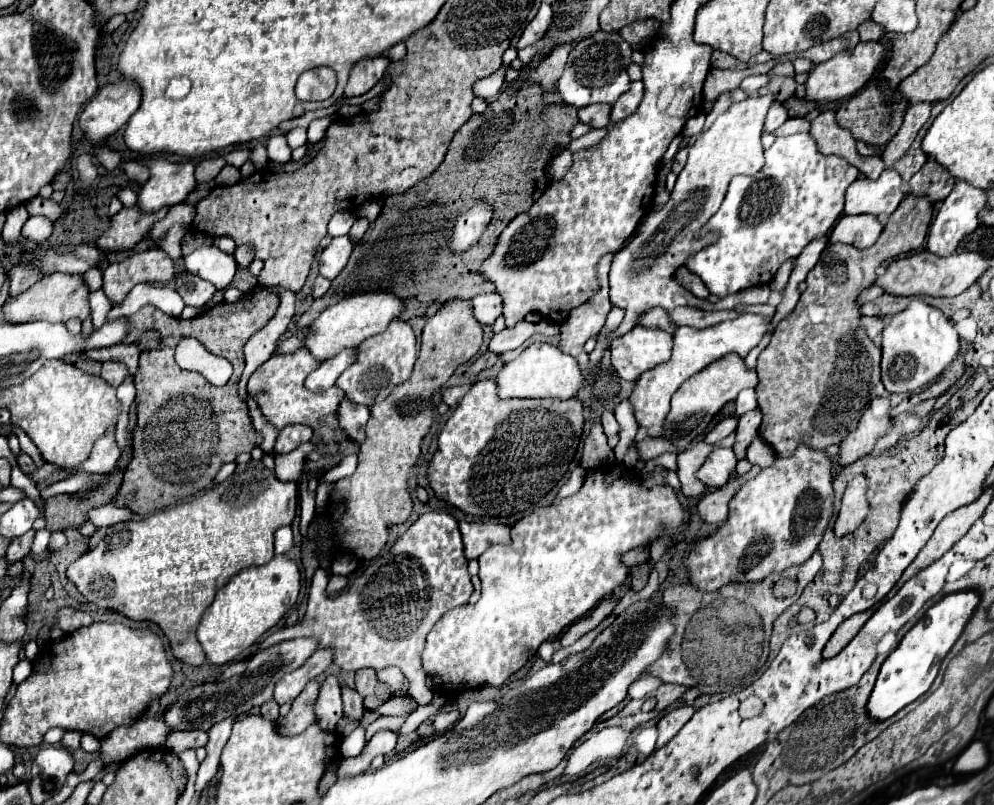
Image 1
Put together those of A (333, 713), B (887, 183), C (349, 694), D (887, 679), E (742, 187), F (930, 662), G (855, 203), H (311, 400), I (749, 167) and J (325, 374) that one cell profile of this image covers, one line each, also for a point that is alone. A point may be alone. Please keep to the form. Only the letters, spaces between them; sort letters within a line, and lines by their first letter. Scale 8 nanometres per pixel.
A
B G
C
D F
E
H
I
J

